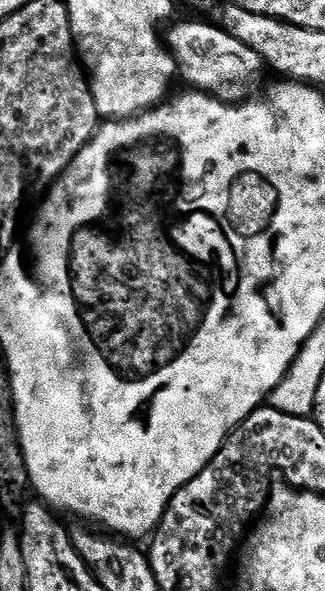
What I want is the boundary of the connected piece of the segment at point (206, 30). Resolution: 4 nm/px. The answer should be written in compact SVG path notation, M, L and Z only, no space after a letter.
M178 20L167 29L166 47L176 60L182 80L184 76L188 83L185 85L207 92L219 100L239 102L245 99L244 87L254 83L260 71L265 71L264 59L254 50L250 50L246 42L238 42L238 38L231 36L219 23L203 24L200 20Z

